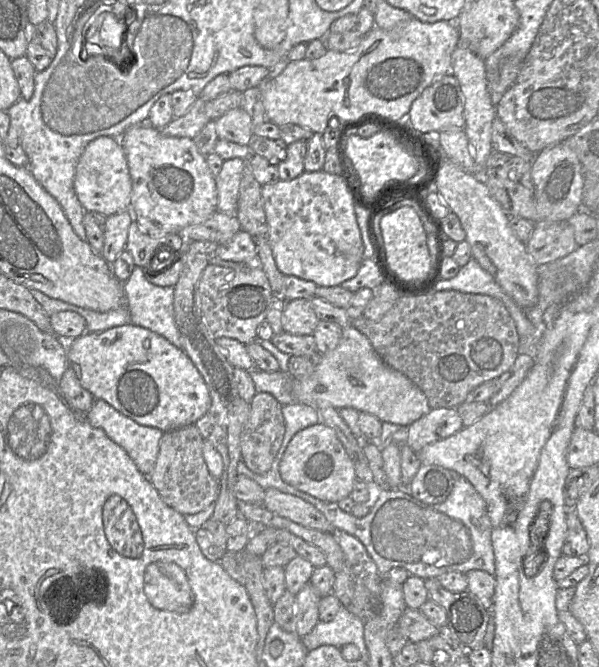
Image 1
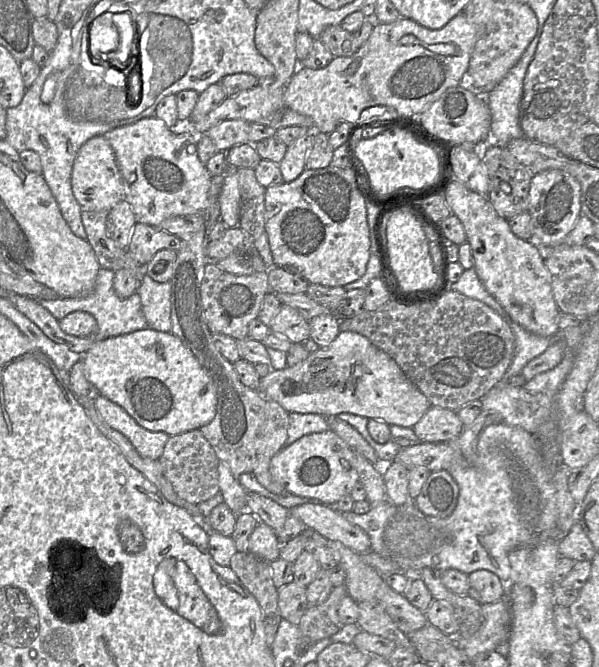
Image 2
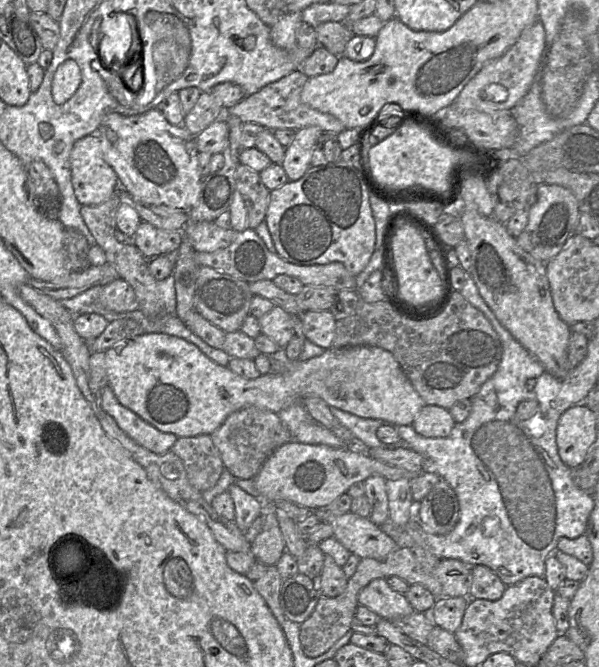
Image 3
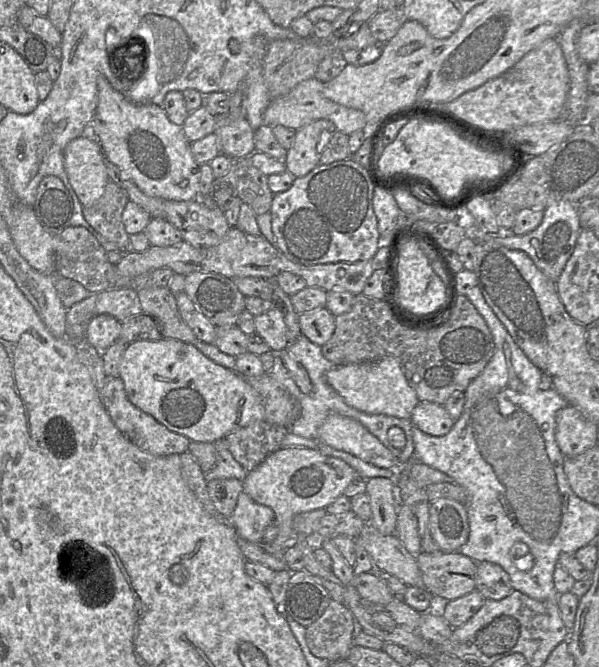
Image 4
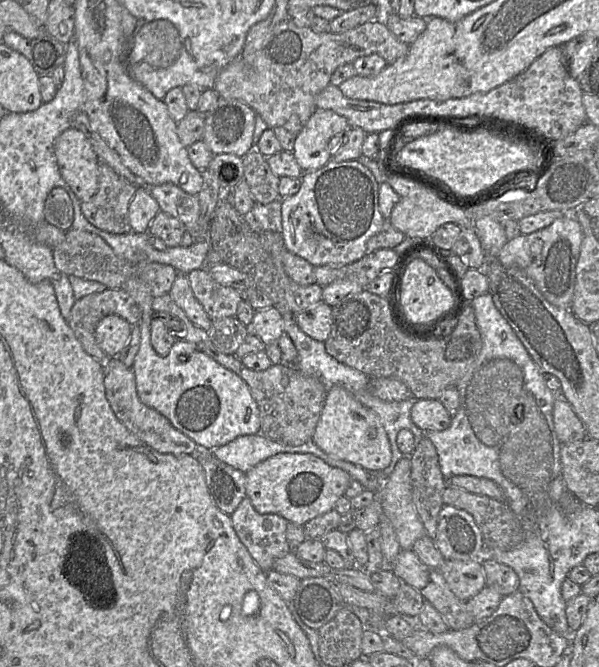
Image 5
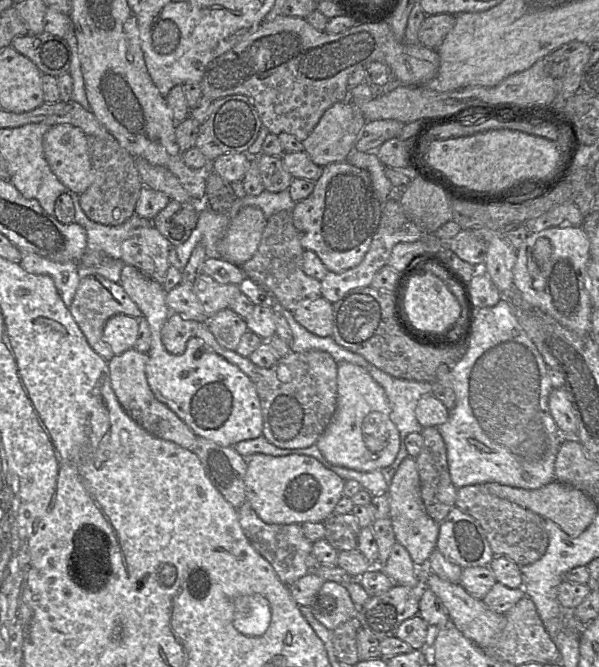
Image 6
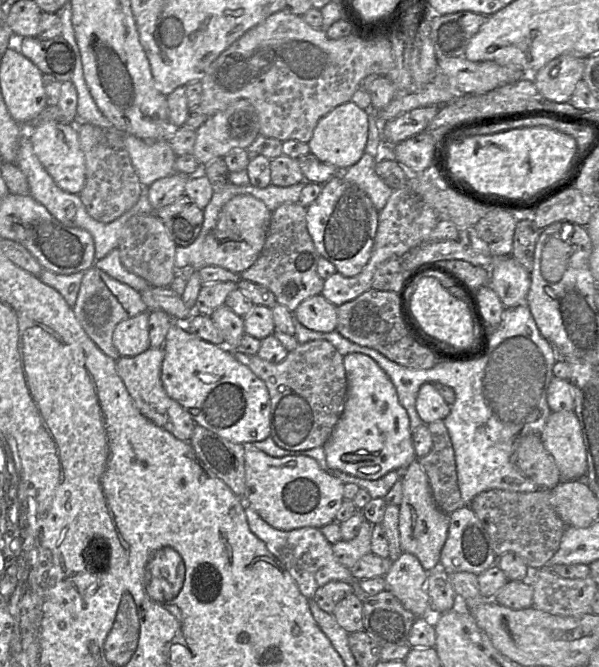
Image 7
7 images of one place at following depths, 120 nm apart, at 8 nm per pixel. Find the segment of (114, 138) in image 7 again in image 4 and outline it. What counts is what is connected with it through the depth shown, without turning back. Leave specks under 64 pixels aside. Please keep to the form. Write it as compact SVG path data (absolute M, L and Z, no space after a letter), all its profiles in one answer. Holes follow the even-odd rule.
M109 181L103 195L92 205L83 207L83 216L99 234L115 243L119 251L132 251L129 234L122 222L122 213L129 198L126 192Z

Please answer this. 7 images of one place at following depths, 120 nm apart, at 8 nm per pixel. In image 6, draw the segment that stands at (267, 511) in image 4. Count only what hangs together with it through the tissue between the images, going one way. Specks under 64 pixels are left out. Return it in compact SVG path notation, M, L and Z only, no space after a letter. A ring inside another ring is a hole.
M245 501L237 511L239 523L245 536L255 550L271 564L284 584L291 585L317 568L318 561L312 554L312 543L304 536L300 524L265 523L248 501Z

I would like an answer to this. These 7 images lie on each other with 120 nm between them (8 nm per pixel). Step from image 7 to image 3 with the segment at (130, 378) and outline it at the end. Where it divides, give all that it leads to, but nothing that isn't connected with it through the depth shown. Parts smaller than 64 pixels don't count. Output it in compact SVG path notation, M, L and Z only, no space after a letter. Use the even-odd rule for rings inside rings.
M105 386L100 392L103 410L133 441L156 454L163 454L171 450L178 438L176 435L158 430L136 413L124 407L117 400L110 386Z

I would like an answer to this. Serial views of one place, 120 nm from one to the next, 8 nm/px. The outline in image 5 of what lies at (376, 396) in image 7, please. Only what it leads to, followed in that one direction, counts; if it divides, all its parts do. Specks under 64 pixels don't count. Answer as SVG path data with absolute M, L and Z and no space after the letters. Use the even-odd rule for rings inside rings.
M340 385L328 387L312 440L327 454L373 472L381 472L392 459L389 439L377 413L364 406Z

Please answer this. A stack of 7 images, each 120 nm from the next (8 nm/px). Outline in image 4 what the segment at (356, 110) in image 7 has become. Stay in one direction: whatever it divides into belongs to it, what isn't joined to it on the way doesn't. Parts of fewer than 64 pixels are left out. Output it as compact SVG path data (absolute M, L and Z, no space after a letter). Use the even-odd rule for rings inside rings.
M317 120L297 130L294 143L283 160L286 171L295 178L302 178L311 172L320 164L319 144L322 133L334 131L334 124L328 120Z

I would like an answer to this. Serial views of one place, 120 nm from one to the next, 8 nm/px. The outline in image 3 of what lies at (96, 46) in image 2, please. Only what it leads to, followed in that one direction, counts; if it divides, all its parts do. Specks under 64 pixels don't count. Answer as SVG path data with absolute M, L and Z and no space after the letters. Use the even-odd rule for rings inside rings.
M113 13L102 20L98 46L101 64L114 65L126 54L131 45L136 48L137 36L131 24L132 17L127 13Z

